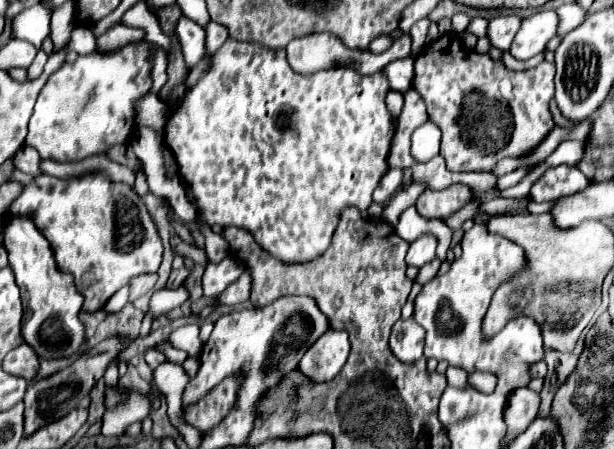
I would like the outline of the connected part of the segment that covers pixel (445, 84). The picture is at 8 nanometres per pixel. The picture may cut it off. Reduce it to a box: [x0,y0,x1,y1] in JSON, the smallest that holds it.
[413,30,555,172]

